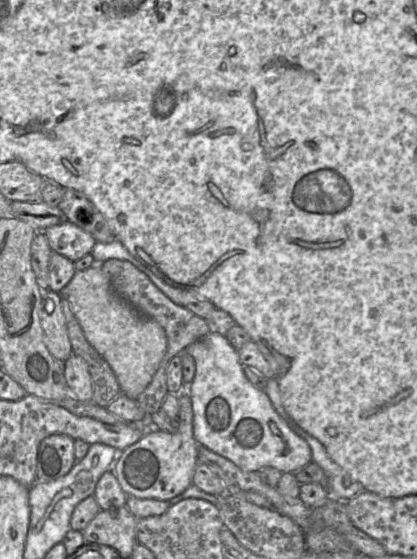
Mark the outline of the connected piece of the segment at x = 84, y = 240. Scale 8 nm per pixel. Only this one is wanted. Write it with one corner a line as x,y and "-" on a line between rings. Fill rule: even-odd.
64,221
44,230
52,251
55,251
72,262
91,253
95,246
94,237
77,225

